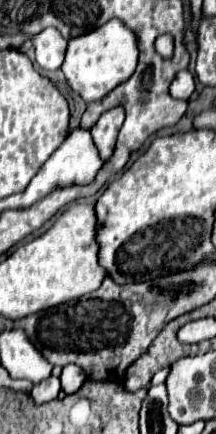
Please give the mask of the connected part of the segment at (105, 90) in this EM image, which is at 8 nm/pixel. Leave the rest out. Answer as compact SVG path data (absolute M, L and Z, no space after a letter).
M110 19L102 27L94 31L72 37L68 41L66 59L62 65L62 73L66 75L70 87L86 101L94 103L108 95L114 87L128 81L138 63L138 37L132 29L128 29L120 19Z

